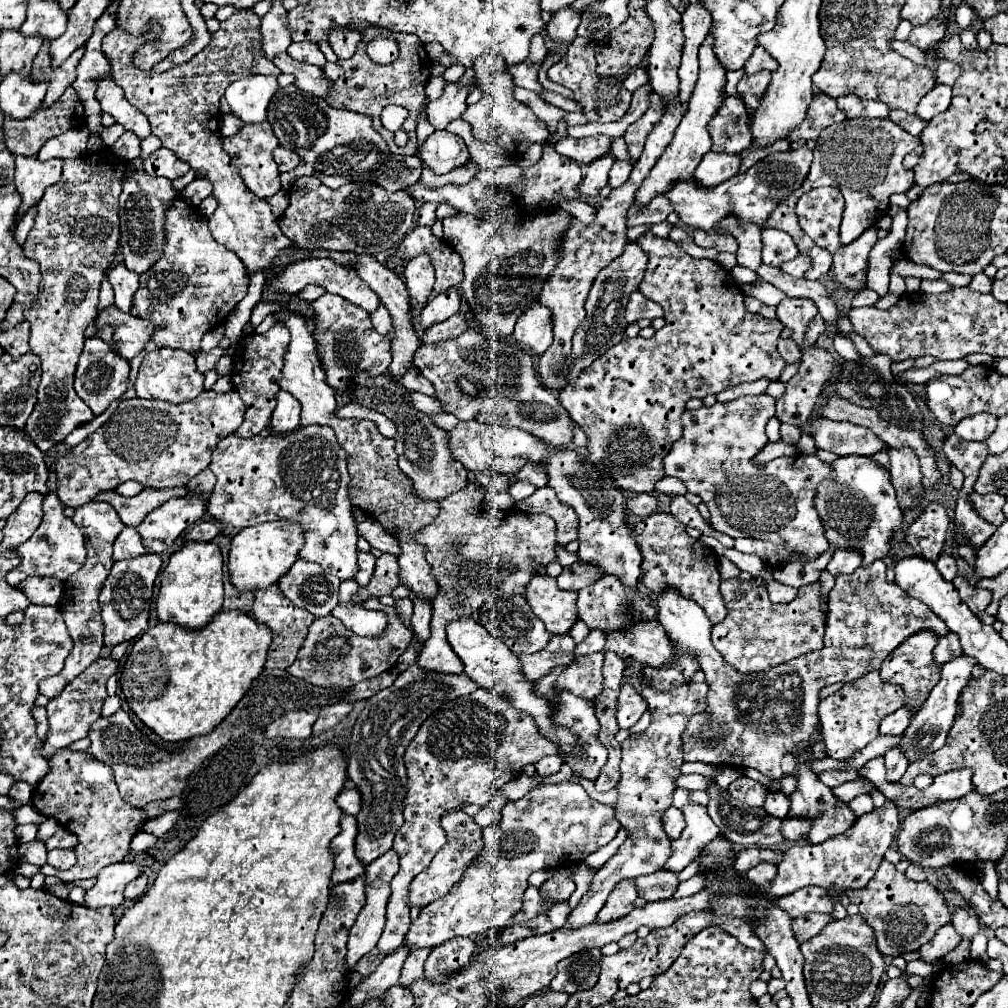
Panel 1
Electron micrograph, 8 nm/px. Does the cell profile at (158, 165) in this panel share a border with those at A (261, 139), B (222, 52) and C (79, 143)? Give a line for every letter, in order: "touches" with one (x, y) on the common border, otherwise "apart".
A: apart
B: touches (176, 155)
C: apart

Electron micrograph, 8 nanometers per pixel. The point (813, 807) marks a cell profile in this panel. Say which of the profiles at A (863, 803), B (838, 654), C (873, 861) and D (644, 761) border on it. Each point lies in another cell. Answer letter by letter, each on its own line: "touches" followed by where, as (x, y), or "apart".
A: touches (852, 810)
B: touches (804, 740)
C: touches (834, 836)
D: apart

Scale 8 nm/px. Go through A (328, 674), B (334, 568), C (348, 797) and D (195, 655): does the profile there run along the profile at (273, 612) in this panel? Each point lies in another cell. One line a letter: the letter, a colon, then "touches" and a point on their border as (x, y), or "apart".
A: touches (301, 645)
B: apart
C: apart
D: touches (271, 636)

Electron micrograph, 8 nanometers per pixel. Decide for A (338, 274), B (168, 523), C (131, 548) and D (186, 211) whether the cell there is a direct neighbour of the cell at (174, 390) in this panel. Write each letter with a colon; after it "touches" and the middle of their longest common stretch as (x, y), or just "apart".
A: apart
B: apart
C: apart
D: touches (178, 348)

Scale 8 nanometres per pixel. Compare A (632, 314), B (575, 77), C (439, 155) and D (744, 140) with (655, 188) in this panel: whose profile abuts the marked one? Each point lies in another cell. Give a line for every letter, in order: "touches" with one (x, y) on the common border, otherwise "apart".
A: apart
B: apart
C: apart
D: touches (708, 132)

